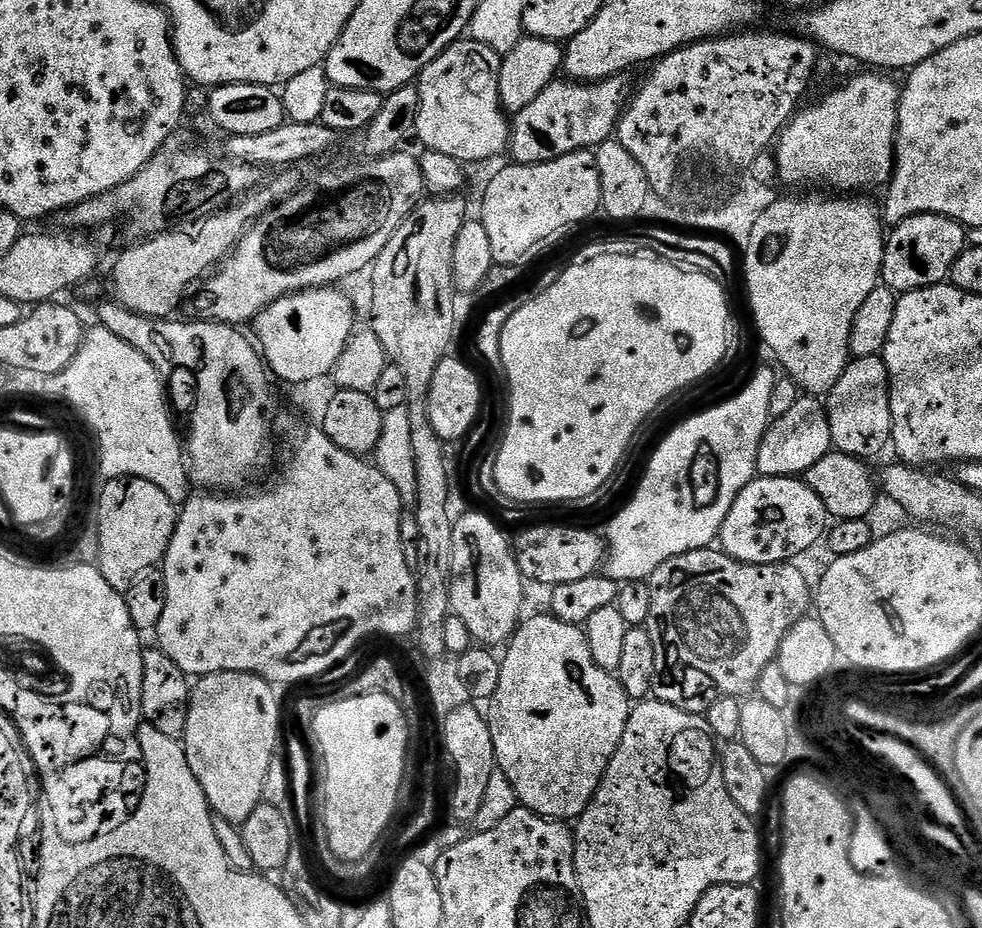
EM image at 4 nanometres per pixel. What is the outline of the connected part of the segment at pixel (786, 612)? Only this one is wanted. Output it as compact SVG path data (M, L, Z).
M711 547L699 548L693 552L682 554L678 558L670 558L670 562L662 562L658 570L649 576L647 583L650 590L650 612L646 623L650 642L654 642L654 682L652 683L652 696L663 704L674 704L677 706L687 705L687 700L695 698L699 692L710 691L720 694L739 694L738 692L751 693L755 689L758 678L766 666L770 666L780 653L782 638L794 627L794 625L809 615L814 604L814 588L804 577L800 568L795 568L795 563L786 564L743 564L734 558L730 558L723 550L713 550Z

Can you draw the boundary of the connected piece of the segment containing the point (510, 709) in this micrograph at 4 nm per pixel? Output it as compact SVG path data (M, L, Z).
M551 614L527 620L528 617L517 627L503 649L502 678L498 678L498 690L486 704L496 766L514 786L517 801L523 807L550 820L572 822L596 797L610 758L618 750L618 742L622 742L633 705L615 675L594 662L583 627L562 622Z

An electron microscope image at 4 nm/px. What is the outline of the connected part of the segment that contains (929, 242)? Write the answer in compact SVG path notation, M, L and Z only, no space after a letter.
M938 214L906 218L887 233L882 262L882 284L897 294L943 284L952 275L954 262L966 247L966 229L956 220Z

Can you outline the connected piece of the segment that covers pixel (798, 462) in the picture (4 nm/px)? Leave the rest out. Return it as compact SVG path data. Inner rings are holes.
M804 394L794 402L794 406L790 406L790 410L786 410L786 414L769 423L758 450L756 471L761 476L800 478L810 470L810 466L814 466L814 462L818 462L818 458L830 451L833 451L833 446L827 407L817 397Z

